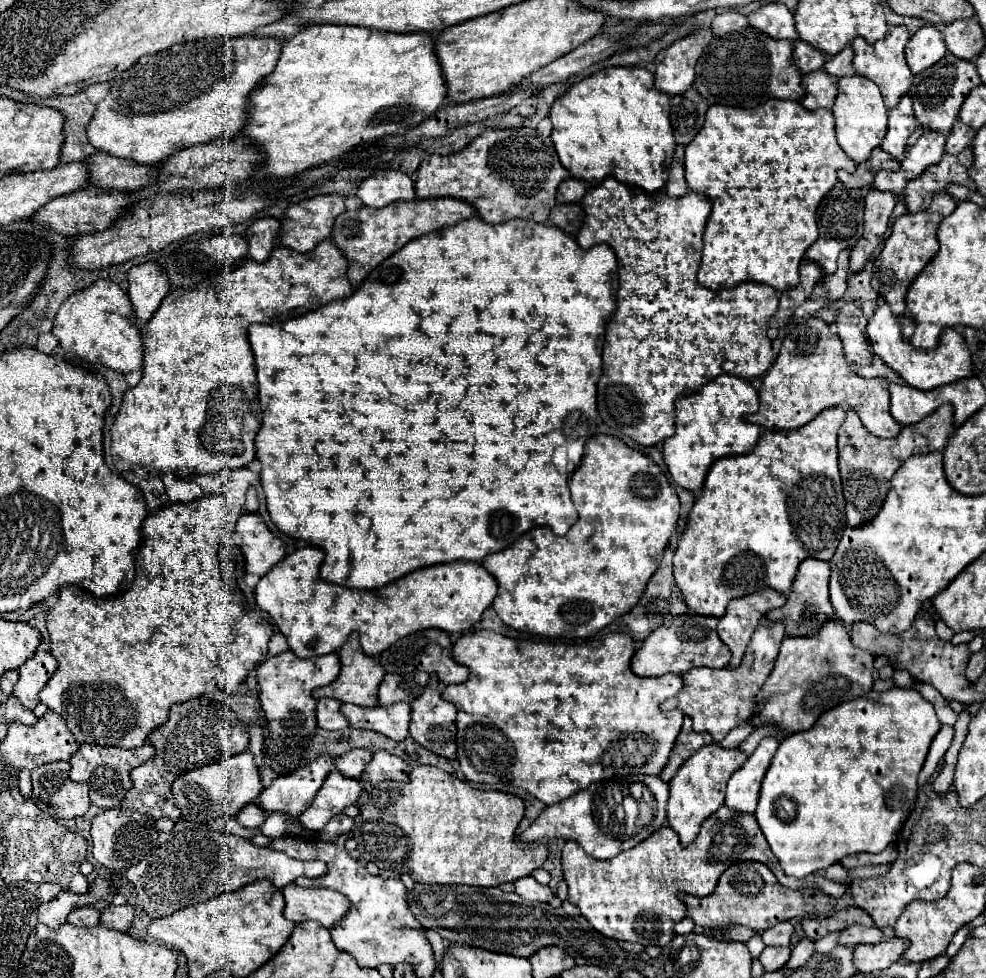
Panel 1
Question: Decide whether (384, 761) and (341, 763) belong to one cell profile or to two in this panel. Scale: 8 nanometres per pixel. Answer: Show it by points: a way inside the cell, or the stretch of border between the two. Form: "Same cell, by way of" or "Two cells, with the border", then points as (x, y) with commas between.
Two cells, with the border (361, 781), (366, 766), (372, 761), (373, 753)

